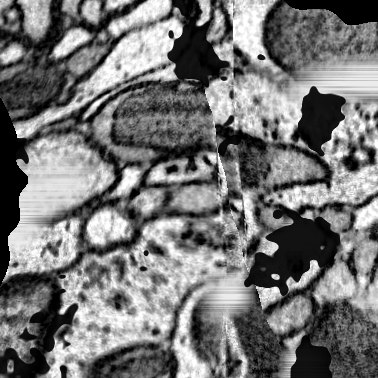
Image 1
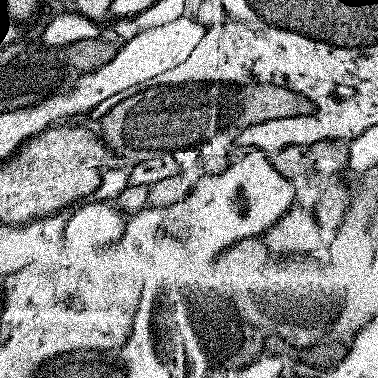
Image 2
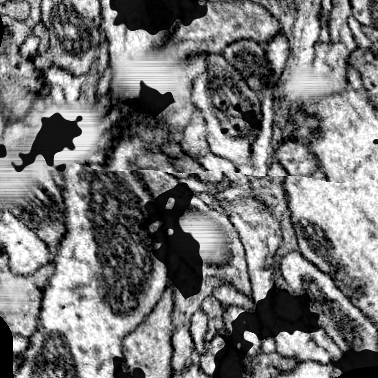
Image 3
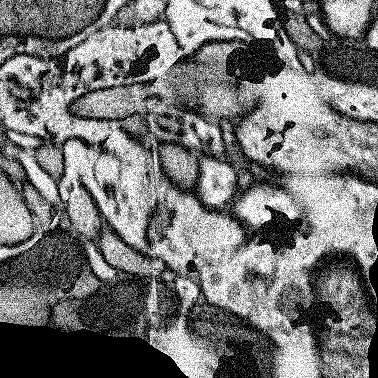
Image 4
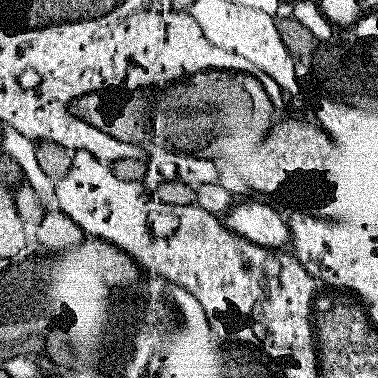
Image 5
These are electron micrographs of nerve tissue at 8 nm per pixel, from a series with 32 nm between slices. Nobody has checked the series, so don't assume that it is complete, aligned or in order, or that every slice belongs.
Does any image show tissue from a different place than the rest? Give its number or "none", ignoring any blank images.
3

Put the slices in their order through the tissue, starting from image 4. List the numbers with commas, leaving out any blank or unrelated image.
4, 5, 1, 2

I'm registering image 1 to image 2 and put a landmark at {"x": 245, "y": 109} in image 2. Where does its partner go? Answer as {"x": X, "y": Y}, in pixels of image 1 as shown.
{"x": 271, "y": 170}

